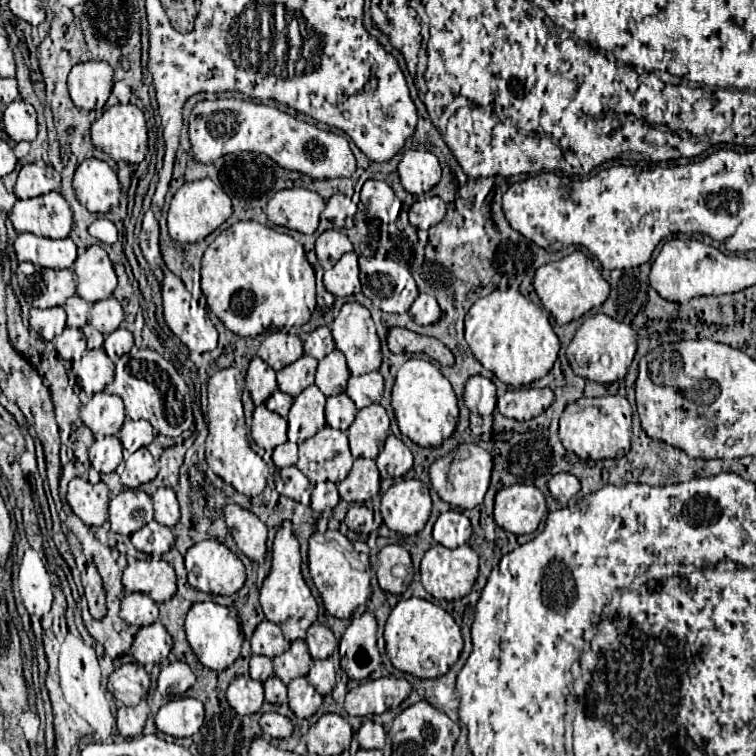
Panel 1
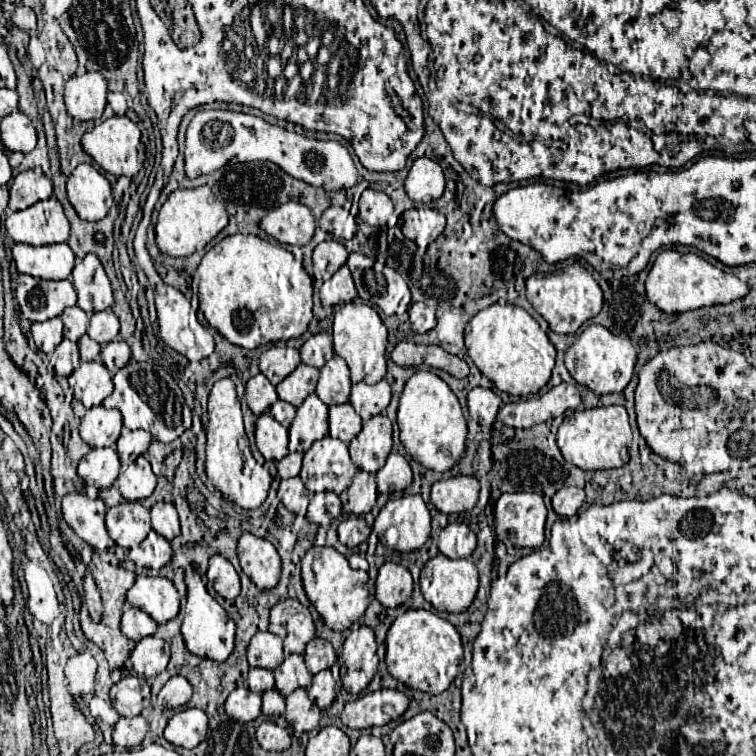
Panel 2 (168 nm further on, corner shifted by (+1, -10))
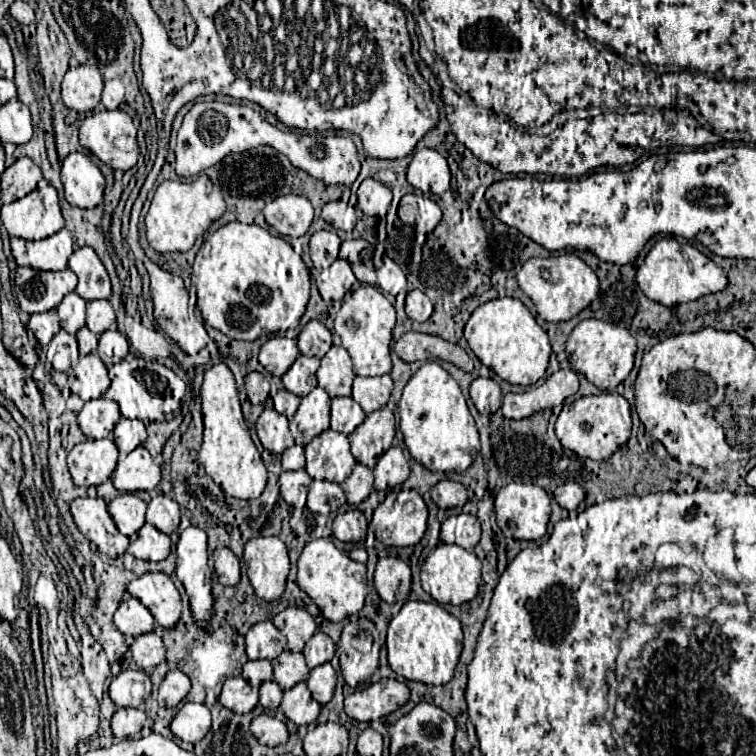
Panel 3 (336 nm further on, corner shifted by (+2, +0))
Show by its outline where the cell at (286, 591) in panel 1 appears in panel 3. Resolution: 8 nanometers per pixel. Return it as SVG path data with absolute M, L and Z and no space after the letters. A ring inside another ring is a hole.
M288 606L280 614L276 614L272 618L272 622L286 636L288 648L292 652L302 652L306 640L318 628L316 622L314 622L314 618L304 608L298 608L298 606Z

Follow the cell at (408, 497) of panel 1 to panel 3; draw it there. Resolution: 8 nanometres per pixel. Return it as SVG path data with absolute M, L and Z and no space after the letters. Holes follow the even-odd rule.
M398 490L398 492L388 492L386 500L376 508L372 526L376 530L376 538L384 542L386 546L414 546L420 542L420 538L426 532L426 518L428 518L428 508L422 500L422 496L416 490Z

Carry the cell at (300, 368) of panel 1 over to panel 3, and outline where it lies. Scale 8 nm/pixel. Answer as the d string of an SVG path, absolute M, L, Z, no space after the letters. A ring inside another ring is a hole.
M298 356L290 370L282 376L282 384L288 392L296 396L304 396L316 388L316 370L320 366L318 358Z

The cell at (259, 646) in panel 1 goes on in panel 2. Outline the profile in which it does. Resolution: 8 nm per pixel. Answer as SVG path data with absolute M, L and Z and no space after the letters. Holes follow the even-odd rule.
M257 632L247 648L251 666L275 670L283 662L283 642L271 632Z

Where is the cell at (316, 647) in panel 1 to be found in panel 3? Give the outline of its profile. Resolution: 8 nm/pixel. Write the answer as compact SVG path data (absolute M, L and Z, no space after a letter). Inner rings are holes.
M318 630L308 640L308 644L304 646L304 656L306 656L308 668L316 668L320 664L330 662L334 658L334 642L332 642L332 638Z

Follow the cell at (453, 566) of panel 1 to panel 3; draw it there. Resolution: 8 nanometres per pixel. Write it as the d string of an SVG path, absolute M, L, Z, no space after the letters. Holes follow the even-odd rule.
M438 544L422 564L422 588L428 592L438 604L464 604L470 602L478 594L480 578L480 560L474 552L468 552L454 544Z

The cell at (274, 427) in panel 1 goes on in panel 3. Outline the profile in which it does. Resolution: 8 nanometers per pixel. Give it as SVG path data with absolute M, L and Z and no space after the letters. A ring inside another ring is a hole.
M266 408L260 414L256 422L256 432L266 450L274 454L282 454L286 448L295 444L289 430L289 421L286 416L278 414L274 408Z

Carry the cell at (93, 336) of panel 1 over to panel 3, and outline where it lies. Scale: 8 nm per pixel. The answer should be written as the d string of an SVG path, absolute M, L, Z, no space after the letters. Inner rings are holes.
M86 326L78 330L76 338L78 338L78 346L80 346L80 354L82 354L82 356L94 352L96 346L98 346L98 336L96 336L94 332L90 332Z

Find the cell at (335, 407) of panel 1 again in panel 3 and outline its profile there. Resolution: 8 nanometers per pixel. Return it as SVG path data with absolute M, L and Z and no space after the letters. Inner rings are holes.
M332 398L332 416L330 416L332 430L350 434L358 424L364 422L364 418L366 418L364 410L352 398Z

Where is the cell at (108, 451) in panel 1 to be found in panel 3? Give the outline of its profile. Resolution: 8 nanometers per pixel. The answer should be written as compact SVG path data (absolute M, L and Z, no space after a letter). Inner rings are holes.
M110 438L86 440L76 444L68 454L68 468L74 484L98 486L104 484L116 468L118 448Z

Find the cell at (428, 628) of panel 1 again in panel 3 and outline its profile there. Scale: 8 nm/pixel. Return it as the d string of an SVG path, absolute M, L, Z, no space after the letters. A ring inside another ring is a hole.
M406 602L392 618L386 636L388 664L406 680L442 686L454 676L462 652L462 626L460 622L434 602Z

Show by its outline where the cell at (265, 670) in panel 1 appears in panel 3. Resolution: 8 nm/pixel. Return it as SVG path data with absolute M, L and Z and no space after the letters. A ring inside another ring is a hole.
M248 660L244 664L242 676L252 684L260 686L266 680L272 680L272 664L268 660Z

